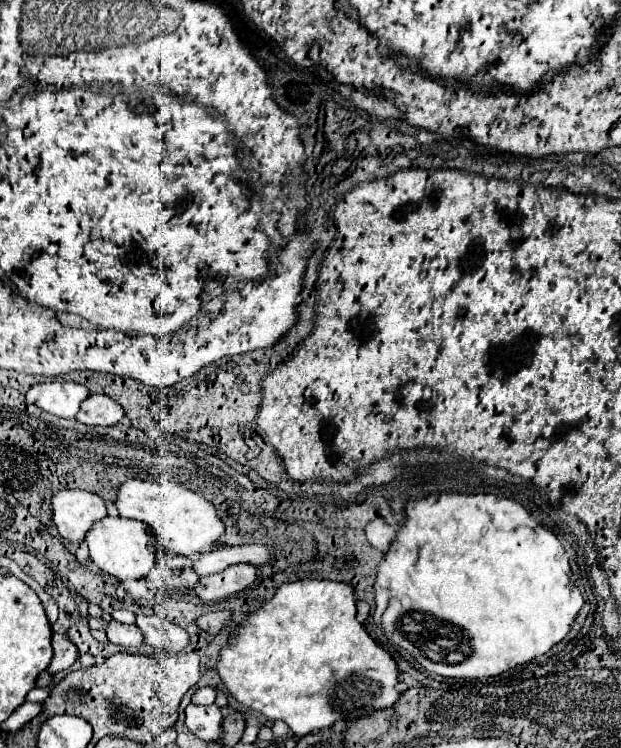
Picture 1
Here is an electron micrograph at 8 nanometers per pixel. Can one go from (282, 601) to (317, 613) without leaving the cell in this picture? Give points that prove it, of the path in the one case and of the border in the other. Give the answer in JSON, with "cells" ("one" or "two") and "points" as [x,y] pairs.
{"cells":"one","points":[[301,611]]}

